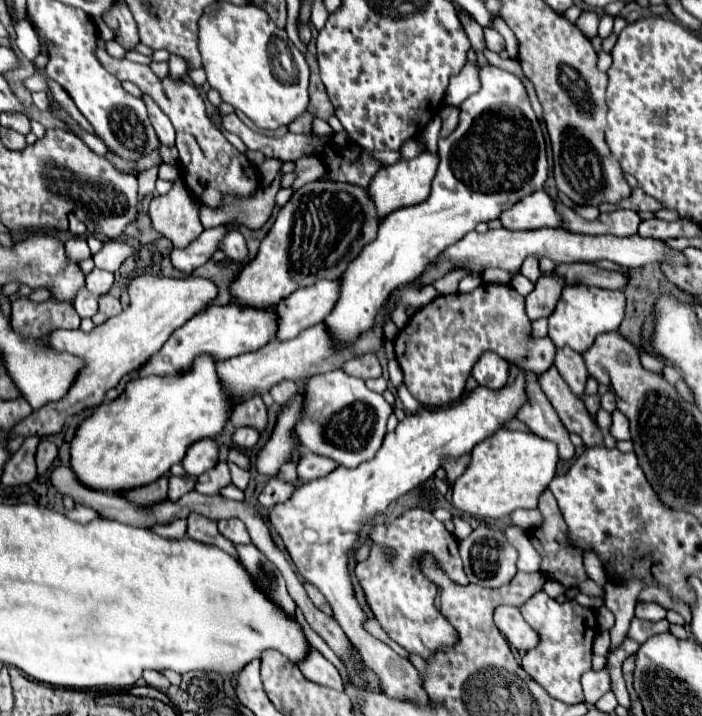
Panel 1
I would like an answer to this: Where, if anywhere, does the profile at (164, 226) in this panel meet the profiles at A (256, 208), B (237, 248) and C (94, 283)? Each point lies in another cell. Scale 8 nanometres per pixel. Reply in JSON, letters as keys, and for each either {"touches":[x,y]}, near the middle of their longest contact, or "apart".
{"A":{"touches":[199,218]},"B":"apart","C":"apart"}

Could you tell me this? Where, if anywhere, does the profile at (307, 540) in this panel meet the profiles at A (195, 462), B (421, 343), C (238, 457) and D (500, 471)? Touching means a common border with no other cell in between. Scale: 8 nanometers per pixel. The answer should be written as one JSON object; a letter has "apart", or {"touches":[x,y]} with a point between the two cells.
{"A":"apart","B":{"touches":[447,403]},"C":"apart","D":{"touches":[487,438]}}

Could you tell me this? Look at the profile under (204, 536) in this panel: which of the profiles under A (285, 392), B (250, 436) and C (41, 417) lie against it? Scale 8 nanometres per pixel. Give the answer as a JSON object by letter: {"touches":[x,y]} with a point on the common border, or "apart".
{"A":"apart","B":"apart","C":"apart"}

